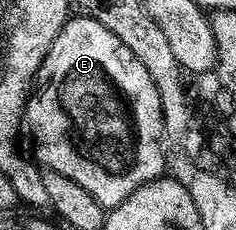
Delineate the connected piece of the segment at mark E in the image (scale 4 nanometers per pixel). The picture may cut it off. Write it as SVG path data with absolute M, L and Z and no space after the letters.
M91 16L75 17L67 19L40 66L26 102L24 124L30 127L34 139L33 159L43 169L64 174L64 178L84 186L102 208L109 210L166 172L160 94L140 58L112 30L100 26Z

